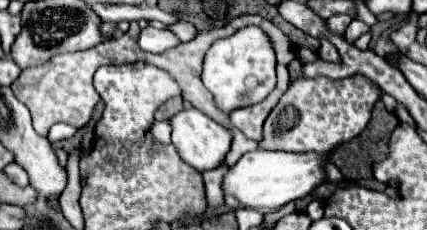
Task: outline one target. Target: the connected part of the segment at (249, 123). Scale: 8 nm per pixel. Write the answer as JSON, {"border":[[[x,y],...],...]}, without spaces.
{"border":[[[278,64],[278,84],[276,88],[268,94],[266,100],[254,104],[254,106],[246,106],[246,108],[238,108],[230,112],[230,122],[250,140],[262,140],[262,122],[268,116],[268,110],[272,110],[280,96],[286,92],[290,80],[288,80],[288,68]]]}

